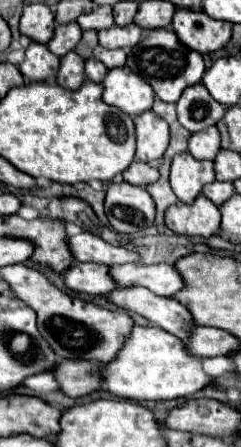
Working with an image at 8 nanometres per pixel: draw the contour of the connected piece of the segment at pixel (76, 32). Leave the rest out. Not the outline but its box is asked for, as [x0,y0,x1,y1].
[48,21,82,57]

